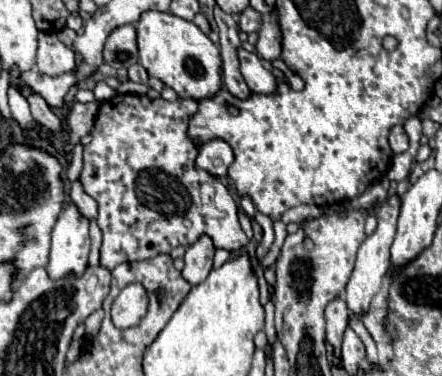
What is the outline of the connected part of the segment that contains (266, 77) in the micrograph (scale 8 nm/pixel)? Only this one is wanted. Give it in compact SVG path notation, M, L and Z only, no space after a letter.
M240 48L238 52L240 56L240 72L248 84L248 88L254 92L254 94L264 94L264 96L272 96L276 94L276 78L272 72L268 72L260 58L252 52L246 52Z

